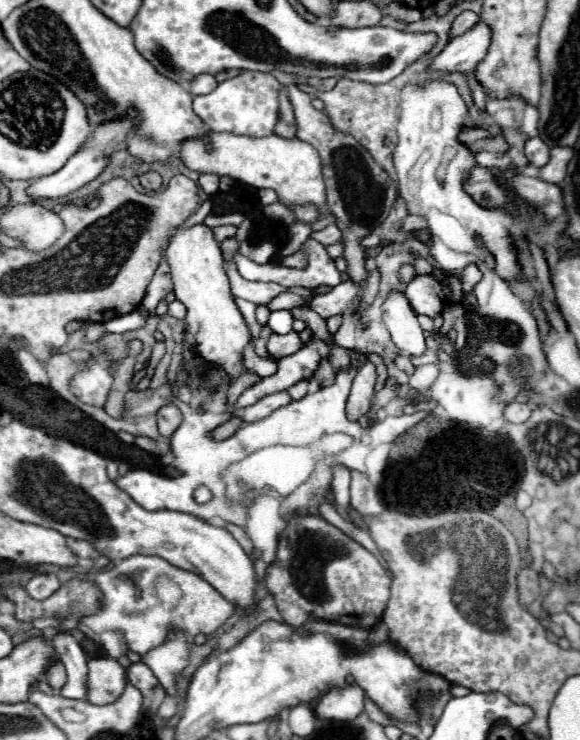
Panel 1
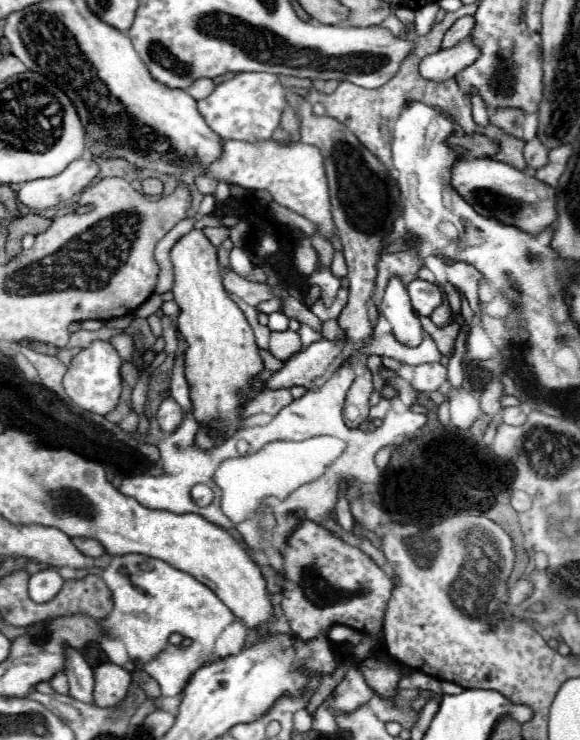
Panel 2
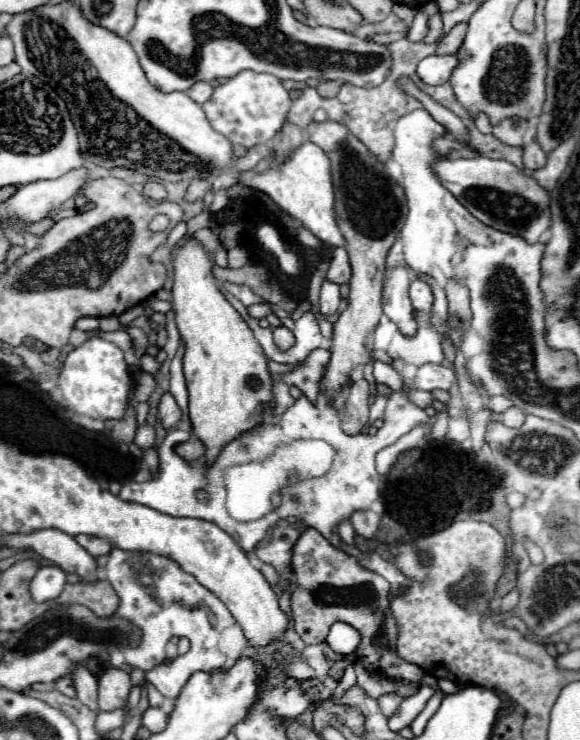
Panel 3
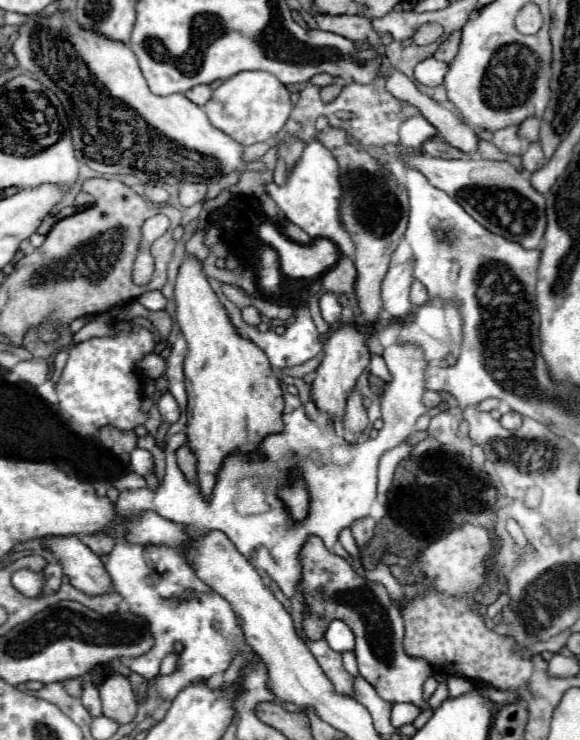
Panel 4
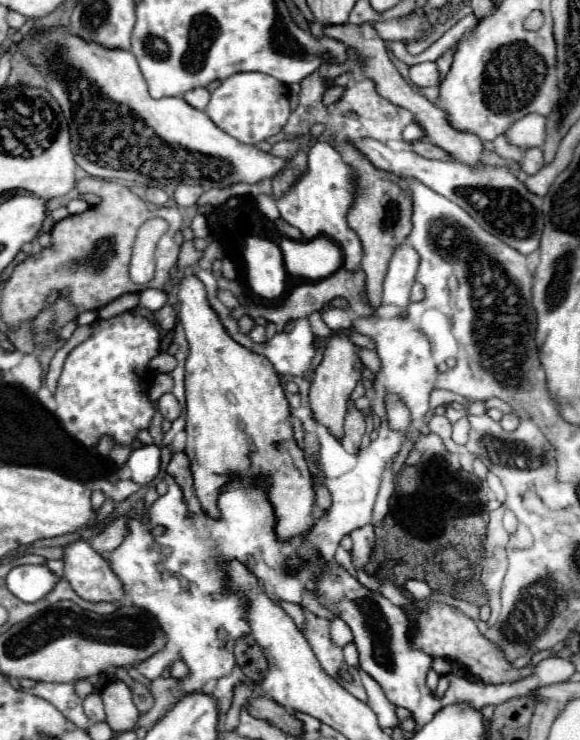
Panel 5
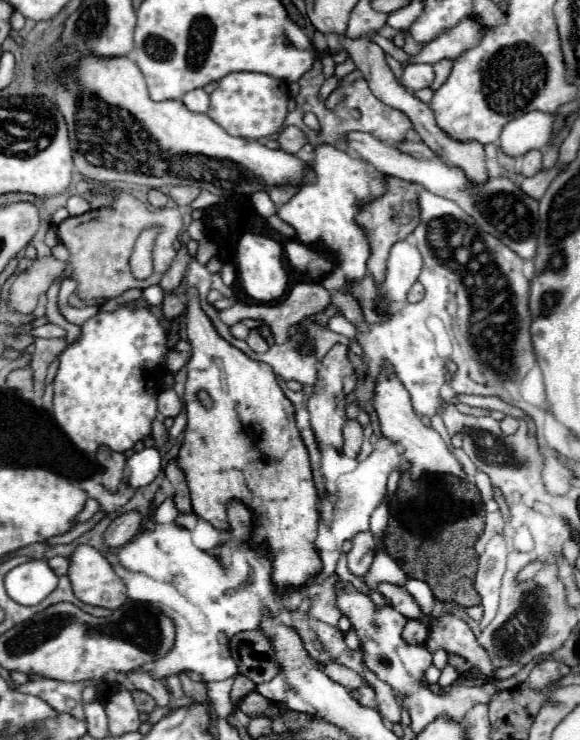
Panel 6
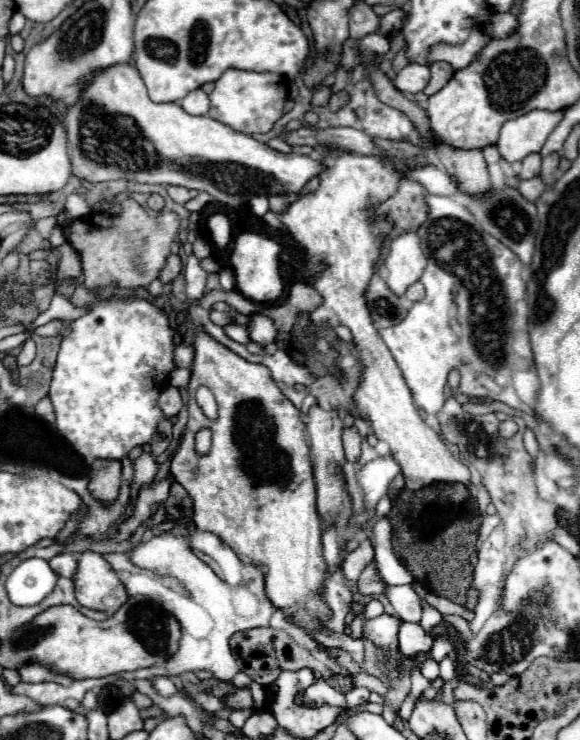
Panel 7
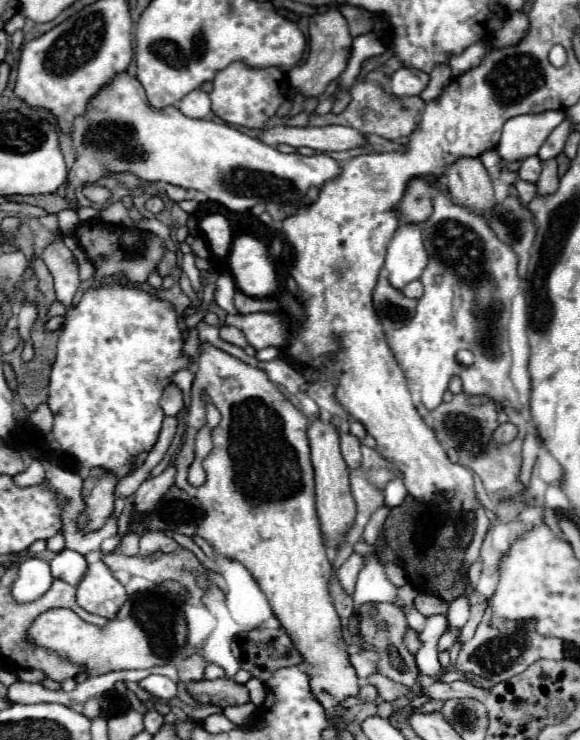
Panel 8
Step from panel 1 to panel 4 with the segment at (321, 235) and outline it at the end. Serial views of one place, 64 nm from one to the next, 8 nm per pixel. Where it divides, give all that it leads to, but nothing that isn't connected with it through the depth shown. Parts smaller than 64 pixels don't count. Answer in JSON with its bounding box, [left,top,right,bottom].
[320,256,358,312]

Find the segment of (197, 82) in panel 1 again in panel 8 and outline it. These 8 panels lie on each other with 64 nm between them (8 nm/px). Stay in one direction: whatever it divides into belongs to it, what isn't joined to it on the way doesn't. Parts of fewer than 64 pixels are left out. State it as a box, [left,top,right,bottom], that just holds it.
[178,90,212,118]

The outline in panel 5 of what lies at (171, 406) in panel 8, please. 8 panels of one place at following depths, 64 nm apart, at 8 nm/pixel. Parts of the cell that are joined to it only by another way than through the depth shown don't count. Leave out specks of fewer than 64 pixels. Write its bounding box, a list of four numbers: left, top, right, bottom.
[158,394,182,420]

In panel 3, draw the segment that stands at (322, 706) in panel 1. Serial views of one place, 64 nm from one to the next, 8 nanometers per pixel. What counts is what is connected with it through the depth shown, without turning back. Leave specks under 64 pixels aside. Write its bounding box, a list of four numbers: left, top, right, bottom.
[292,530,426,698]

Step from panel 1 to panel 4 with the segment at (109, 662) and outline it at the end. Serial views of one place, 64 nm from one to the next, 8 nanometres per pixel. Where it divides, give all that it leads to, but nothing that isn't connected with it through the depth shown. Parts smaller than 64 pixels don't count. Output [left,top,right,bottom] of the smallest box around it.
[100,674,138,724]

